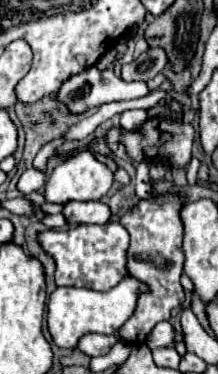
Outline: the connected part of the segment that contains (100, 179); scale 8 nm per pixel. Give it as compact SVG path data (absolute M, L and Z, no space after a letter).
M82 150L74 158L60 162L48 178L44 196L48 202L100 200L114 184L112 170L96 160L92 150Z

